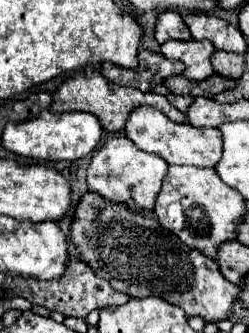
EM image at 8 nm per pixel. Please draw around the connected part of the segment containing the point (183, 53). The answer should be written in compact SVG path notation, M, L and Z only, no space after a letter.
M170 40L160 46L160 52L168 60L182 60L184 76L188 80L204 80L206 76L214 74L210 64L210 56L214 54L214 44L210 44L208 40L188 40L188 42Z

